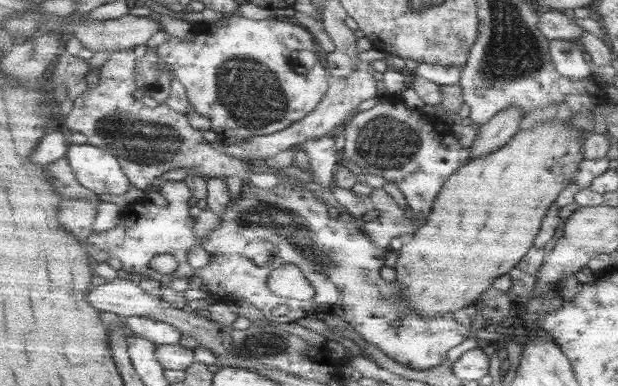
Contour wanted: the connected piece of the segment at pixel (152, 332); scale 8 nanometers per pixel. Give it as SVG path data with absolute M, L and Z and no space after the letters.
M130 317L130 319L126 319L126 323L136 337L150 339L152 343L158 343L158 347L180 345L182 337L184 337L178 327L156 321L156 319L148 319L148 317Z

